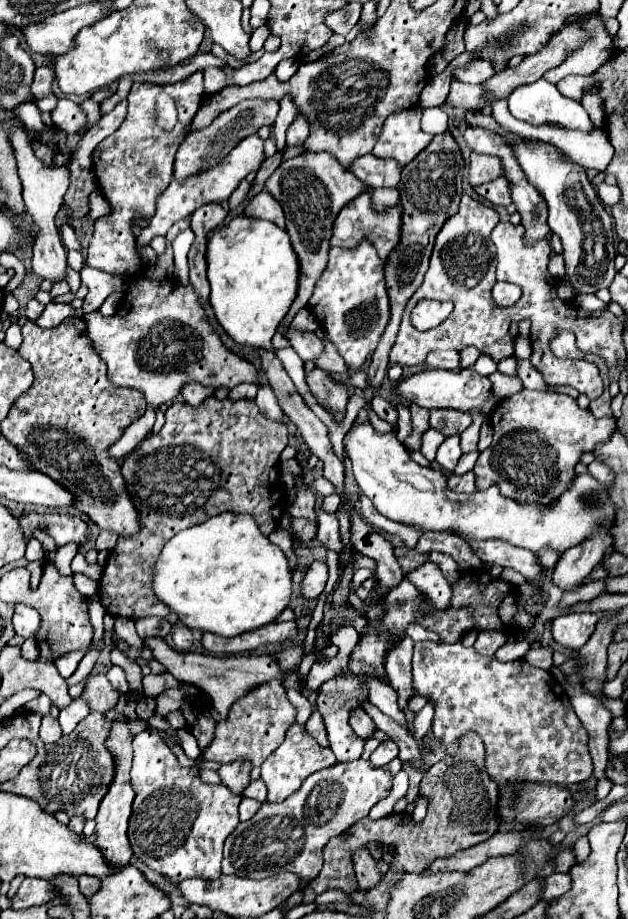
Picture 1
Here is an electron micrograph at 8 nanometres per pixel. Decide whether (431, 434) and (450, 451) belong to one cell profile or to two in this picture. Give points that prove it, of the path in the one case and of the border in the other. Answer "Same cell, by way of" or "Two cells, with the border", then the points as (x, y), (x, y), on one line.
Two cells, with the border (435, 461), (435, 456), (438, 447), (440, 447), (440, 445), (444, 442), (445, 437)

